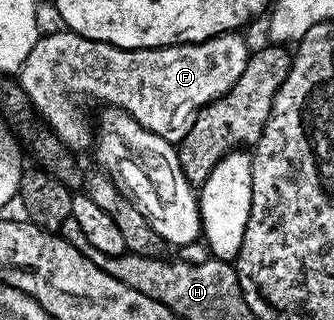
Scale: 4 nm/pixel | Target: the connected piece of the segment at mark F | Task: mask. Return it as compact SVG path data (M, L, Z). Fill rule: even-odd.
M59 29L45 34L30 49L30 57L20 66L18 82L20 88L28 94L28 102L41 115L39 118L65 144L72 145L76 139L76 127L68 123L72 115L72 107L68 104L68 91L76 95L89 95L92 99L101 99L101 104L118 107L138 125L150 129L150 133L158 133L168 143L178 145L186 133L190 133L192 118L210 101L225 95L242 77L242 69L246 69L246 61L250 54L250 46L243 39L240 31L227 31L225 35L215 35L201 43L177 43L175 47L147 47L131 51L115 47L102 41L94 41L82 37L67 29Z

